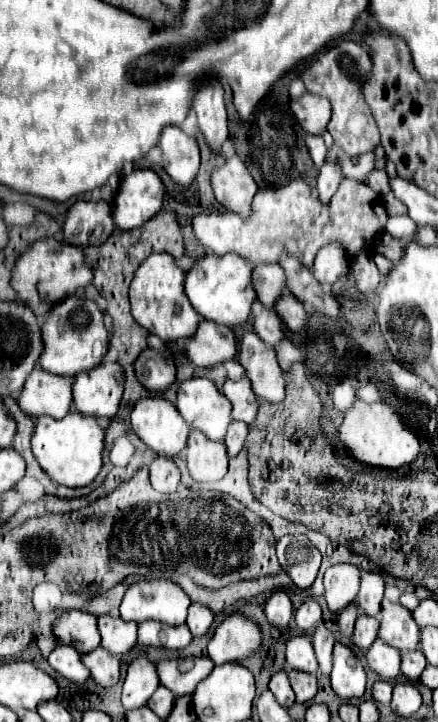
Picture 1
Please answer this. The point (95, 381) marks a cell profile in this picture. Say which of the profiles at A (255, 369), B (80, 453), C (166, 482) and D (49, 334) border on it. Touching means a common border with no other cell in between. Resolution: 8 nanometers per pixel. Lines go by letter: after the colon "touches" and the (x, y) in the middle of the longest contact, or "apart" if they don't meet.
A: apart
B: touches (85, 415)
C: apart
D: touches (87, 370)

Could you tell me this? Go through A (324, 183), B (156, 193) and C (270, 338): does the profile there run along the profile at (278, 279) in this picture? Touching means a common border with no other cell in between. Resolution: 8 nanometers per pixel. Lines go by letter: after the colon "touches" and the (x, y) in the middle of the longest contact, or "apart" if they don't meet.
A: apart
B: apart
C: touches (264, 305)

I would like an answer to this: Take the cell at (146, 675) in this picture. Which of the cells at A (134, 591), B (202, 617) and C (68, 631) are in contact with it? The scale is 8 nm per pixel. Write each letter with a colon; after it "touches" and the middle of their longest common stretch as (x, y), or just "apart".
A: apart
B: apart
C: apart

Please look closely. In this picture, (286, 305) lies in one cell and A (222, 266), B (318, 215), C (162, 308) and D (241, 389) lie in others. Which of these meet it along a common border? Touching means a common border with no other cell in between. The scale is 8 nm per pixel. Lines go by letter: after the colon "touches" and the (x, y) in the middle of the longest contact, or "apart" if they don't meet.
A: apart
B: apart
C: apart
D: apart

